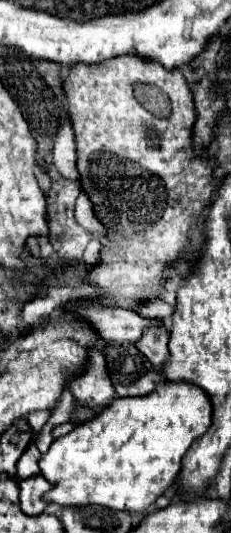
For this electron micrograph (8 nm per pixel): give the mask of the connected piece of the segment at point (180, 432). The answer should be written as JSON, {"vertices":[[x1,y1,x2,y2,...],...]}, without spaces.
{"vertices":[[162,383,146,397,116,397,102,415,78,425,68,435,58,437,48,453,38,461,40,473,50,481,52,489,44,493,46,503,56,503,62,507,84,507,84,505,104,505,116,511,138,513,148,509,168,487,174,485,180,473,180,461,190,445,202,437,212,419,212,405,208,395,192,387,190,383]]}

